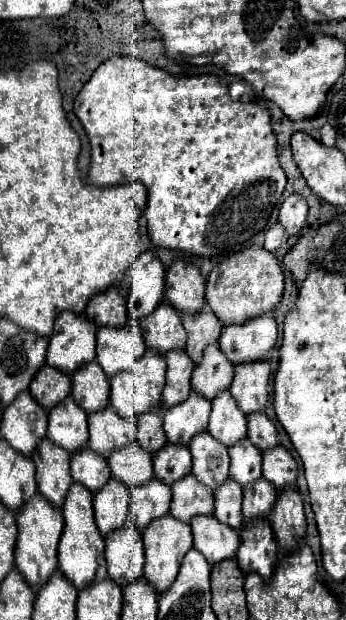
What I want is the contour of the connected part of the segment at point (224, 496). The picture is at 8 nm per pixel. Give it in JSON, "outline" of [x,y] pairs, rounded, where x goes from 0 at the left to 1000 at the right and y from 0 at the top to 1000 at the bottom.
{"outline":[[[659,771],[647,781],[636,781],[636,787],[618,790],[618,832],[671,852],[694,852],[699,845],[694,806],[699,806],[694,781]]]}

